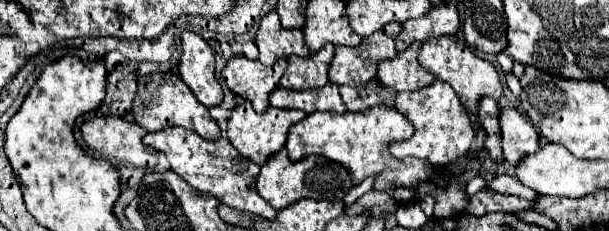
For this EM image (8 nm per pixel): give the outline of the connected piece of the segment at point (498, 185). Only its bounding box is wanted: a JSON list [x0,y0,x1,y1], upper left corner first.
[488,175,538,201]

